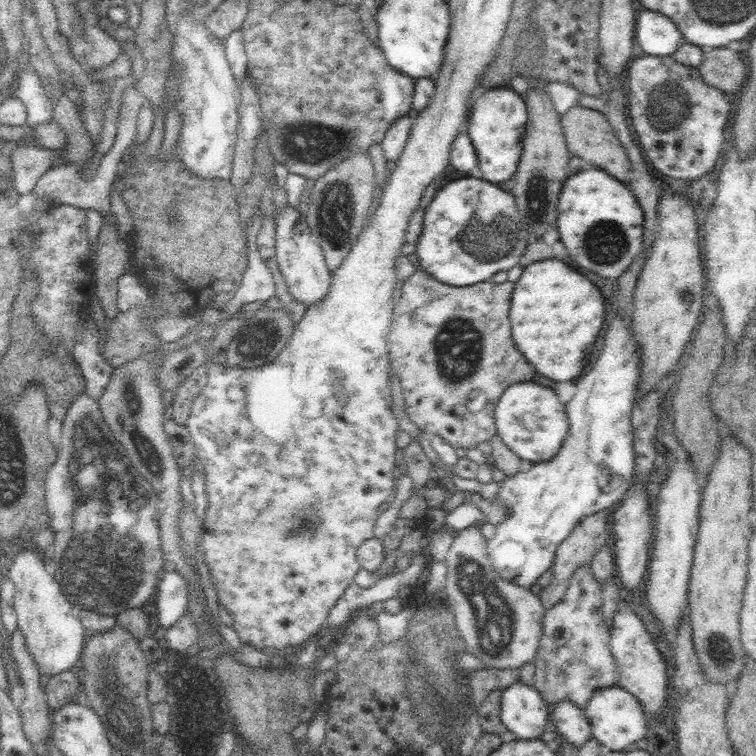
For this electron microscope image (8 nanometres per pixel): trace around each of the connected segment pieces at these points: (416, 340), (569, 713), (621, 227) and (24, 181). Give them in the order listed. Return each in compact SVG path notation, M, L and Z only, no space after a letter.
M521 265L514 266L507 272L506 282L503 283L488 279L476 285L450 286L417 268L405 280L400 300L393 303L387 345L392 370L401 384L406 413L418 430L430 437L438 434L454 449L473 448L485 440L490 442L497 433L494 410L498 398L506 386L526 382L534 376L534 366L530 366L514 346L509 319L511 296L523 270Z
M562 701L553 706L550 721L553 722L554 734L564 736L575 747L582 747L592 738L591 726L584 711L577 704Z
M600 168L570 172L567 177L557 204L556 224L559 240L564 243L572 262L576 262L578 266L588 268L604 278L618 278L642 253L644 213L637 199L632 195L632 188Z
M36 145L19 146L9 156L19 196L32 193L40 177L53 168L55 159L53 150Z

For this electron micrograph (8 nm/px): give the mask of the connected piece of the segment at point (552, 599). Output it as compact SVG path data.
M602 512L589 514L583 518L573 529L572 532L557 546L553 563L551 566L553 575L550 584L540 591L540 601L544 609L562 602L566 596L570 579L574 571L582 565L590 565L594 555L606 544L611 541L611 531L608 529L606 516Z

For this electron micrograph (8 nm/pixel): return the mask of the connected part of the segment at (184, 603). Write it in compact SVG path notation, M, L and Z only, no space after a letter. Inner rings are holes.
M167 570L162 573L153 598L156 602L160 627L170 629L188 610L189 587L185 578L174 571Z

